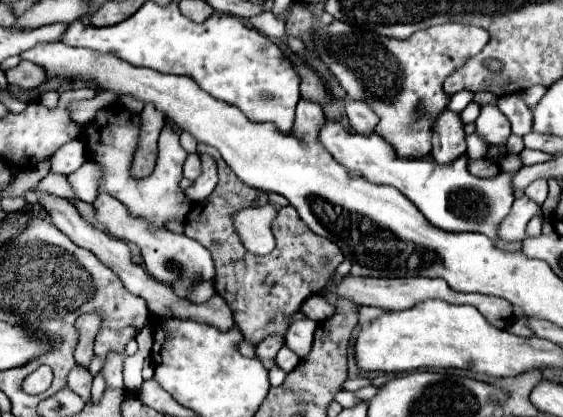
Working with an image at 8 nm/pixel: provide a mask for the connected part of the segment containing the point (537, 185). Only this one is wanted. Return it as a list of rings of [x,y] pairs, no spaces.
[[[535,180],[525,188],[525,196],[531,198],[533,202],[537,202],[539,206],[543,206],[545,198],[547,198],[547,180]]]

